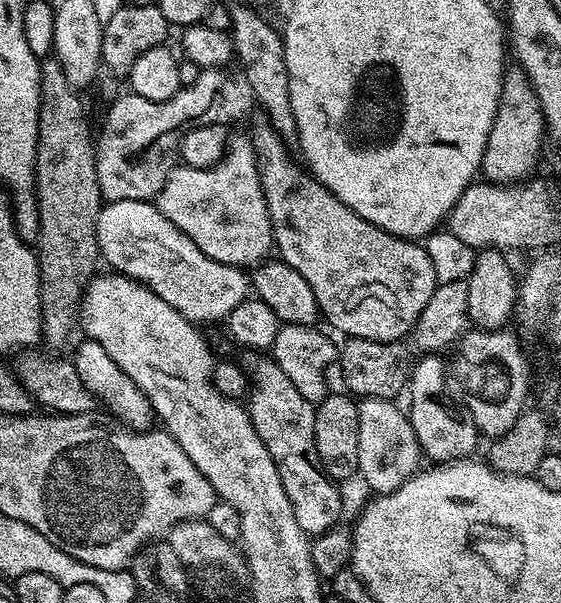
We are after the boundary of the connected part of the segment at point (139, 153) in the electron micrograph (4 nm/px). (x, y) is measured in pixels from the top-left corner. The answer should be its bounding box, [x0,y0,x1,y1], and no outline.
[96,69,227,203]

